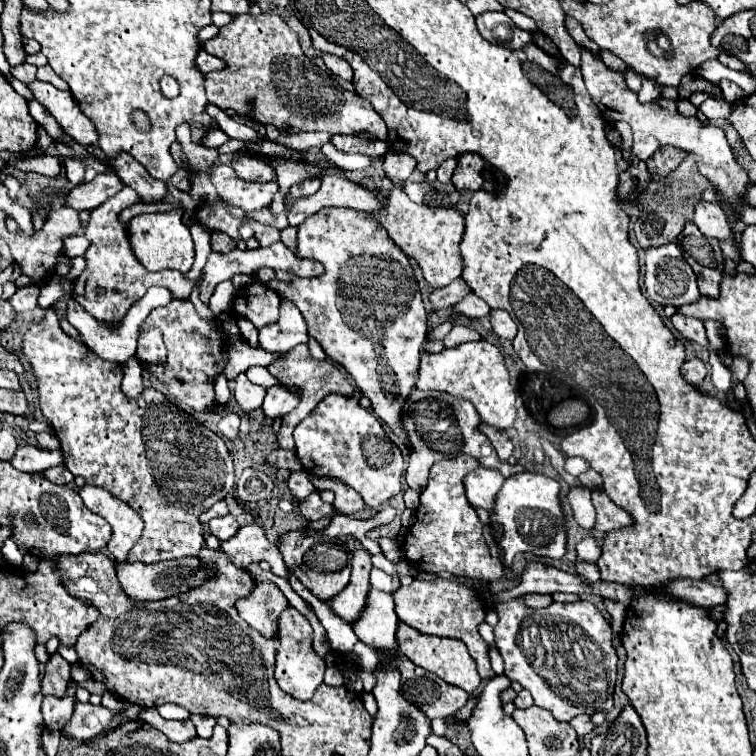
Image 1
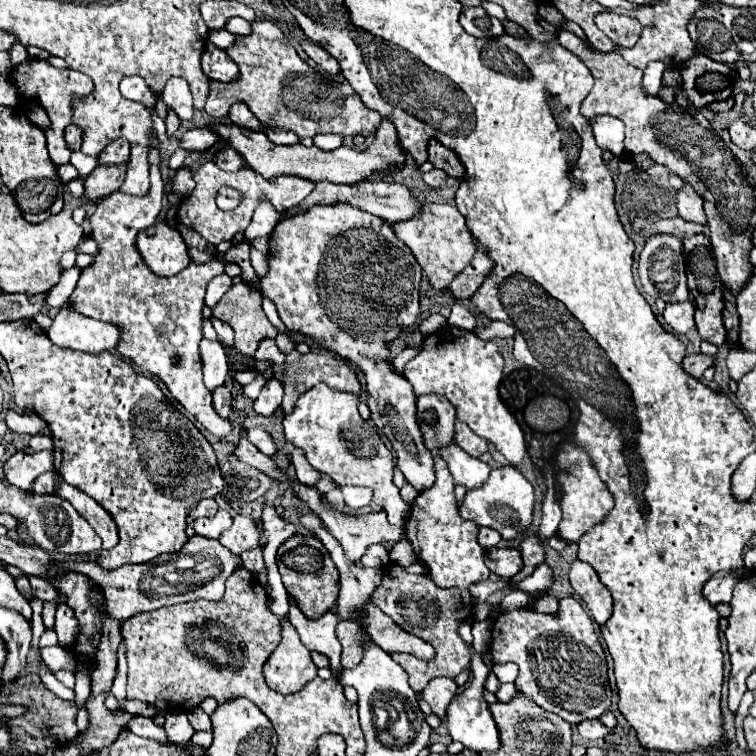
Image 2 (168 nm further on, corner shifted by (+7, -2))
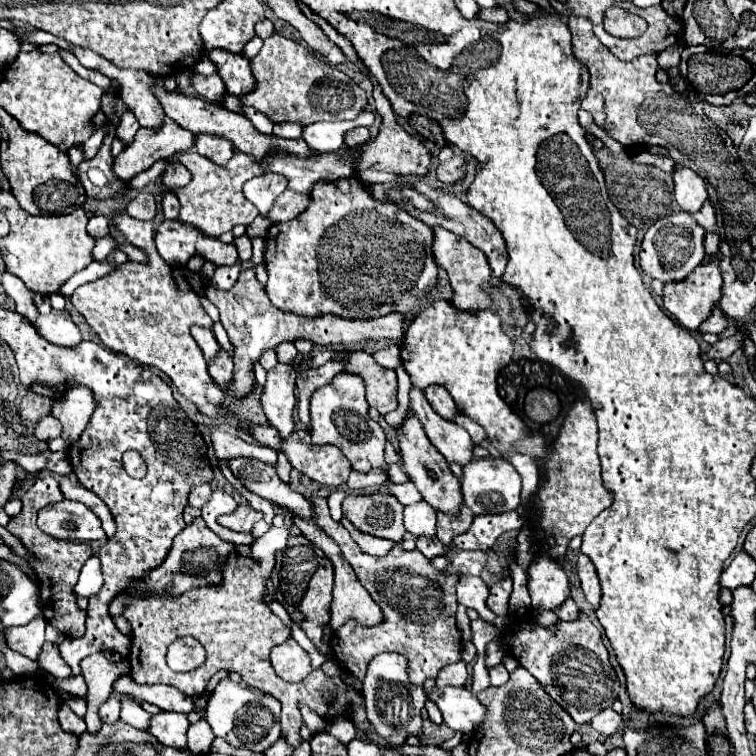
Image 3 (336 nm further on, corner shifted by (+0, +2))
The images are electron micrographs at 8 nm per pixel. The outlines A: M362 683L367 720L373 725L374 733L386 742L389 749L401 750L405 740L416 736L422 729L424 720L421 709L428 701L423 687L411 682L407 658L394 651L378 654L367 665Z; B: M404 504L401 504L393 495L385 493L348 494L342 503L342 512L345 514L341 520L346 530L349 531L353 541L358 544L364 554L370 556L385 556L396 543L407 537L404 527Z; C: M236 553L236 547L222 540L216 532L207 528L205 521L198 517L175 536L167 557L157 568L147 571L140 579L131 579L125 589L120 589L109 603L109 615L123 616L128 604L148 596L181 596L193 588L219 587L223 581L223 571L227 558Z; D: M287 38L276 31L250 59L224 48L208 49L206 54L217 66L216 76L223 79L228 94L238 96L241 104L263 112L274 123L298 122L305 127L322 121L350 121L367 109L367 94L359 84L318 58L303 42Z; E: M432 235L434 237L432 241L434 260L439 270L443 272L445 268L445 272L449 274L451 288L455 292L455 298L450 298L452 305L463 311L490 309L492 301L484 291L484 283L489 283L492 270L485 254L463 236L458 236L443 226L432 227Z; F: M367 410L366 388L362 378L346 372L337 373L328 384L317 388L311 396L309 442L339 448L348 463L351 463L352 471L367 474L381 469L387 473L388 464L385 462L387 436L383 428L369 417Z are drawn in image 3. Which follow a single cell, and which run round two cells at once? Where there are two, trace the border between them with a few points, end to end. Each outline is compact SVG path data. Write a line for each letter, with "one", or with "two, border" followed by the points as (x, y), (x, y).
A: one
B: two, border (343, 517), (360, 531), (385, 537), (396, 542)
C: one
D: two, border (250, 59), (249, 67), (254, 77), (254, 85), (249, 91), (238, 96)
E: one
F: one

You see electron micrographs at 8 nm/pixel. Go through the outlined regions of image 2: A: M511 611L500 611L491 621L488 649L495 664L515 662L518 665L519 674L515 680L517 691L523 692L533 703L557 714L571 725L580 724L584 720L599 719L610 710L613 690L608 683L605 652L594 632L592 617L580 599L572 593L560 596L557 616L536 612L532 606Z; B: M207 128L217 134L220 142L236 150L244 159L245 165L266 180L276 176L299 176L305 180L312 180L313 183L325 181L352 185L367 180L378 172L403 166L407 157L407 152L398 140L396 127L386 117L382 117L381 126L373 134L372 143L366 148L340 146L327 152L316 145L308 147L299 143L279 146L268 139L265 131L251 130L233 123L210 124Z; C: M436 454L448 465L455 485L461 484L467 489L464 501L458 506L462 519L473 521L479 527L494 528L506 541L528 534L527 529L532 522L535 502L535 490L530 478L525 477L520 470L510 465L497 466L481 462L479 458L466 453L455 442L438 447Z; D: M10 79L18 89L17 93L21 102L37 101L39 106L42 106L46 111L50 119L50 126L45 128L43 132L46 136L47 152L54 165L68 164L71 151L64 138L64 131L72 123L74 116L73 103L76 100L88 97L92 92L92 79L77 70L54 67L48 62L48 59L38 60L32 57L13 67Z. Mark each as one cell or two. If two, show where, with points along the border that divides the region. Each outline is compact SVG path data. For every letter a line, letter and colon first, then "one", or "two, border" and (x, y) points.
A: one
B: one
C: two, border (492, 465), (490, 474), (480, 485), (467, 489)
D: one

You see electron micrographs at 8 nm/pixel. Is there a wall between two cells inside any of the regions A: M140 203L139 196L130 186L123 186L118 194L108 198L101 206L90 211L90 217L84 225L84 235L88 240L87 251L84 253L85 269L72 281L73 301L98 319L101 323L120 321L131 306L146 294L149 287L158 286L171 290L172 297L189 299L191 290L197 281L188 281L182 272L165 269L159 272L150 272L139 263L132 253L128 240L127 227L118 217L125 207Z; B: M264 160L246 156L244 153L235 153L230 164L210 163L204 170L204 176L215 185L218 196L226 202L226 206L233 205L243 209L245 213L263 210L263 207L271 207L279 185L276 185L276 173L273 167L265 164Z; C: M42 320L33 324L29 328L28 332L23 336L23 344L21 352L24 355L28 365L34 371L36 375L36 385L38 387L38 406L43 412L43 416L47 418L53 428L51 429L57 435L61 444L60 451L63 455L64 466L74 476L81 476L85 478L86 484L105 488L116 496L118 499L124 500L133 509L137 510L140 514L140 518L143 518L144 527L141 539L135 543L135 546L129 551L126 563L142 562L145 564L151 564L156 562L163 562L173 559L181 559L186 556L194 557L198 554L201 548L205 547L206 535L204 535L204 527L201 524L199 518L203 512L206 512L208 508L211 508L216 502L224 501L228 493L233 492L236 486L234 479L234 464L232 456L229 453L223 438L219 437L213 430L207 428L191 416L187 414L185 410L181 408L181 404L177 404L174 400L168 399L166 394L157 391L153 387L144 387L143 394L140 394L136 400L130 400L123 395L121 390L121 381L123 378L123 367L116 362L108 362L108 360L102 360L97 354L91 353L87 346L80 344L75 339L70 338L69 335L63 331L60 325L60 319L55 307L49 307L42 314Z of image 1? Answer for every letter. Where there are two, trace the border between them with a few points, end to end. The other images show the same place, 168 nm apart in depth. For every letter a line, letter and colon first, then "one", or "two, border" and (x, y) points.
A: one
B: two, border (230, 164), (232, 170), (242, 179), (257, 182), (275, 181)
C: one

